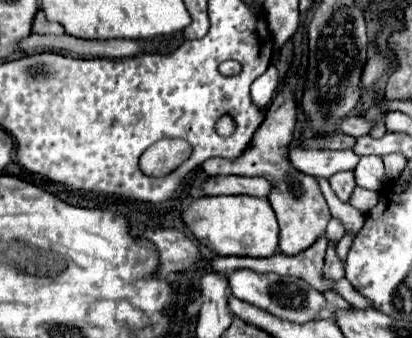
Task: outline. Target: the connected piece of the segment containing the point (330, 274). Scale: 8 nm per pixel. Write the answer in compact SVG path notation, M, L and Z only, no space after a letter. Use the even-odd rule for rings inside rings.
M329 244L327 248L327 256L325 256L325 266L323 266L323 276L325 280L341 280L345 276L343 264L339 262L337 254L335 254L335 246Z

